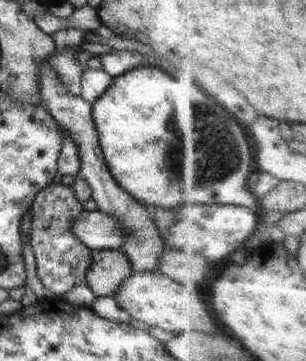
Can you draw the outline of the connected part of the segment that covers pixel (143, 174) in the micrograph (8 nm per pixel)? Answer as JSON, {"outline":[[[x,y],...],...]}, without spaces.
{"outline":[[[151,65],[126,71],[114,77],[109,90],[92,104],[92,118],[109,172],[139,203],[161,207],[165,214],[169,213],[169,207],[201,203],[251,207],[260,212],[262,224],[267,226],[272,240],[283,243],[285,234],[278,225],[264,219],[267,211],[262,200],[249,189],[249,177],[257,170],[257,158],[247,131],[232,111],[225,109],[215,97],[207,95],[195,81],[177,81],[163,69]]]}

